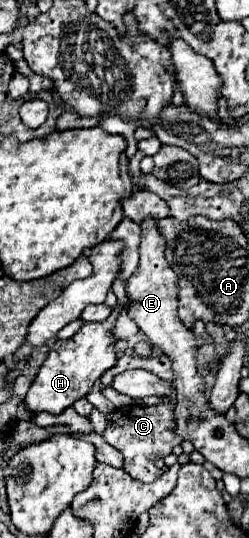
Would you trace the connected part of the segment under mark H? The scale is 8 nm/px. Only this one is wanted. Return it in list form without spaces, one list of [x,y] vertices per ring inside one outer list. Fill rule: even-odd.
[[[117,304],[109,318],[105,322],[91,322],[83,324],[83,328],[69,340],[57,342],[57,348],[49,350],[43,366],[37,372],[35,382],[31,384],[25,406],[31,412],[49,412],[49,414],[61,414],[65,408],[69,408],[75,400],[85,398],[87,392],[93,388],[93,384],[117,364],[117,352],[115,352],[115,322],[119,312],[123,310],[121,304]]]

